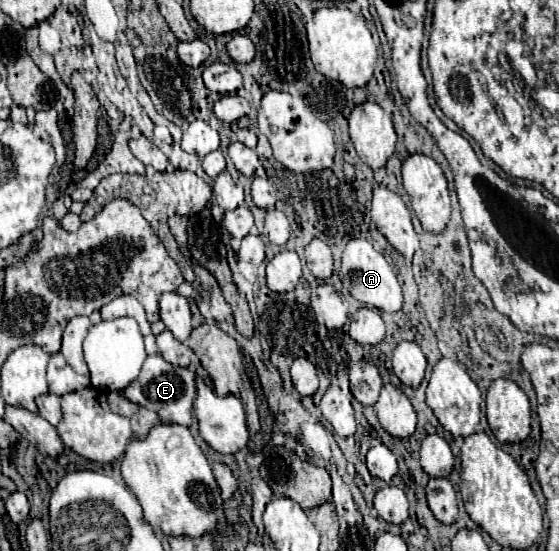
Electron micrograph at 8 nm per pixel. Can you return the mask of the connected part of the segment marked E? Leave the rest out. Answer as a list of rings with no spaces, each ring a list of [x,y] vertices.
[[[151,355],[145,359],[139,377],[129,383],[123,391],[123,397],[155,411],[163,423],[177,423],[189,427],[193,423],[193,401],[195,401],[195,373],[185,367],[173,367],[161,355]]]

